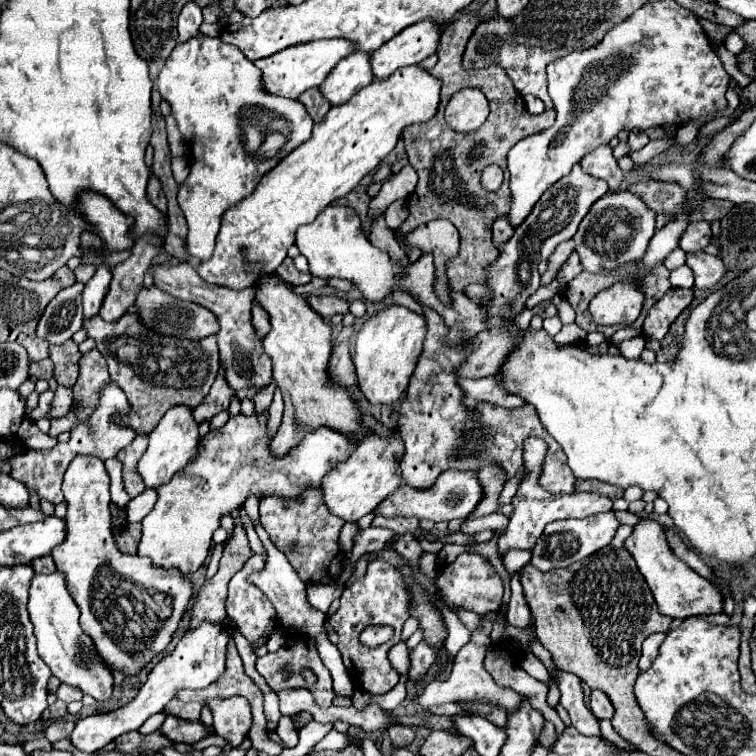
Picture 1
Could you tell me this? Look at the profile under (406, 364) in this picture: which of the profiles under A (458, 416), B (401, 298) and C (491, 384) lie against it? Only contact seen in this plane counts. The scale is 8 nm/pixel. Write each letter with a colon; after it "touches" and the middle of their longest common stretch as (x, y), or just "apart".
A: touches (421, 353)
B: touches (408, 307)
C: apart

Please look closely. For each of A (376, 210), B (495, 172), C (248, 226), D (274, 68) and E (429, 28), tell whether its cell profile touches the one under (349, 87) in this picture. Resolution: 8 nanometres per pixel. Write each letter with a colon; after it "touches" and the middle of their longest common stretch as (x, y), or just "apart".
A: apart
B: apart
C: touches (354, 94)
D: touches (336, 65)
E: touches (371, 67)

